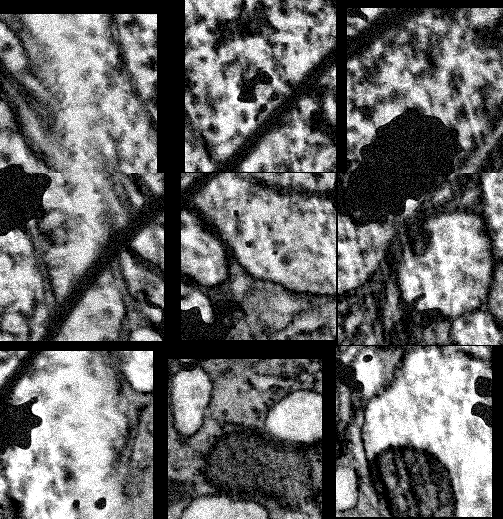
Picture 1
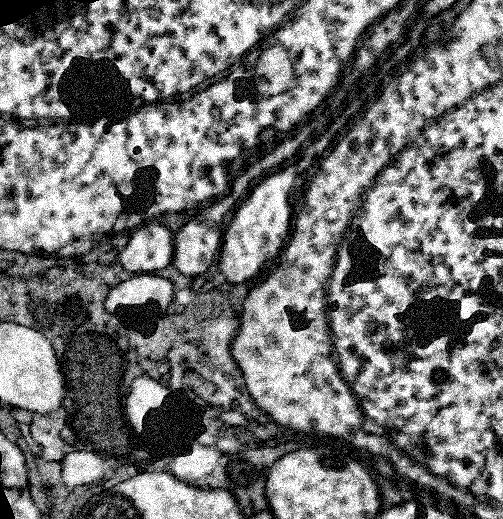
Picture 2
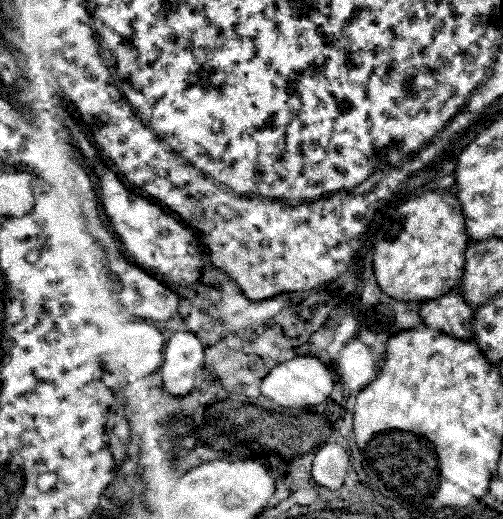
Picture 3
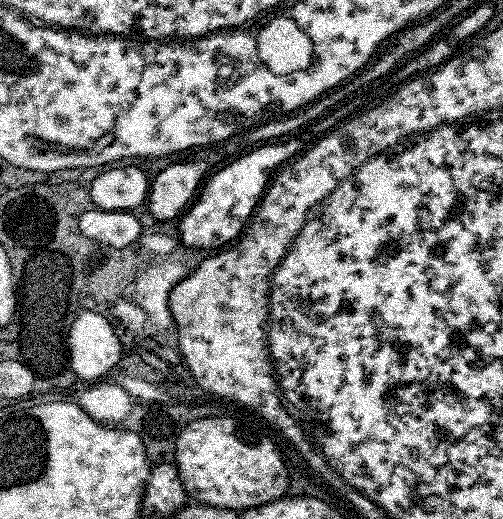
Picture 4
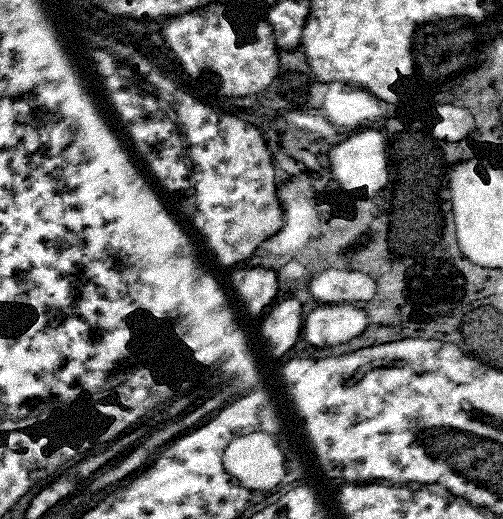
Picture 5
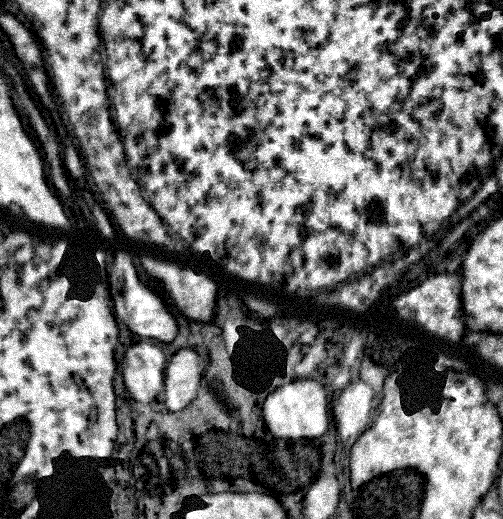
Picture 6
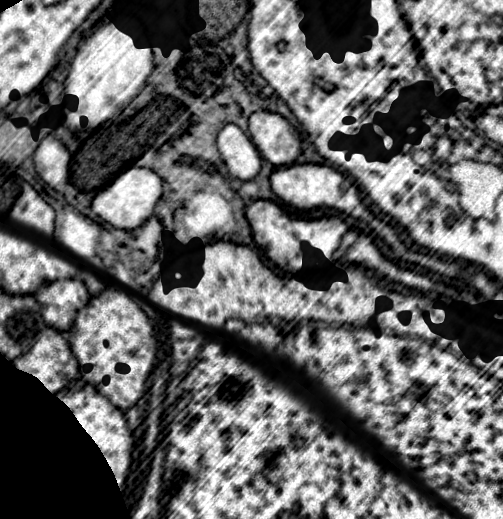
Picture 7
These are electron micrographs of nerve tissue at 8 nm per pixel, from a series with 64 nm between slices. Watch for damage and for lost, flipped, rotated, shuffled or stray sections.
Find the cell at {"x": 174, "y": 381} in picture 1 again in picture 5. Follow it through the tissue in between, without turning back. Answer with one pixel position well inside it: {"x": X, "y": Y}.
{"x": 332, "y": 285}

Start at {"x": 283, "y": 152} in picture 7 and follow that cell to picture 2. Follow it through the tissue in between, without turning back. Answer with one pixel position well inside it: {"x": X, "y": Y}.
{"x": 150, "y": 248}

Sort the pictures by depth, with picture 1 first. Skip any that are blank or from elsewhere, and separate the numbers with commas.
1, 2, 3, 4, 5, 6, 7

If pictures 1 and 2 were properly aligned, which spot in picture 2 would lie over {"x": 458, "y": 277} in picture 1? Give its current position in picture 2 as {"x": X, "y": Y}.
{"x": 309, "y": 507}

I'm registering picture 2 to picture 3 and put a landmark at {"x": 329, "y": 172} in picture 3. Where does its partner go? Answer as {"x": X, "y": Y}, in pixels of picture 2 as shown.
{"x": 370, "y": 383}

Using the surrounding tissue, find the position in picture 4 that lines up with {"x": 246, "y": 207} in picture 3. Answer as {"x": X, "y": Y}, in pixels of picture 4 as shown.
{"x": 262, "y": 285}

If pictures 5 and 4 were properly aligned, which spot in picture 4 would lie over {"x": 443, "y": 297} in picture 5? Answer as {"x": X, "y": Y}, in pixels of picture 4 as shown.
{"x": 22, "y": 211}

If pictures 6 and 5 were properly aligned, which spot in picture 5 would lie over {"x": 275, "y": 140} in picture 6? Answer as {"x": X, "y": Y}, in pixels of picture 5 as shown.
{"x": 117, "y": 217}

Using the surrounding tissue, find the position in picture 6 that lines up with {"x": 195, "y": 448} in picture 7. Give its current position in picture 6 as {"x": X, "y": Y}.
{"x": 432, "y": 192}

